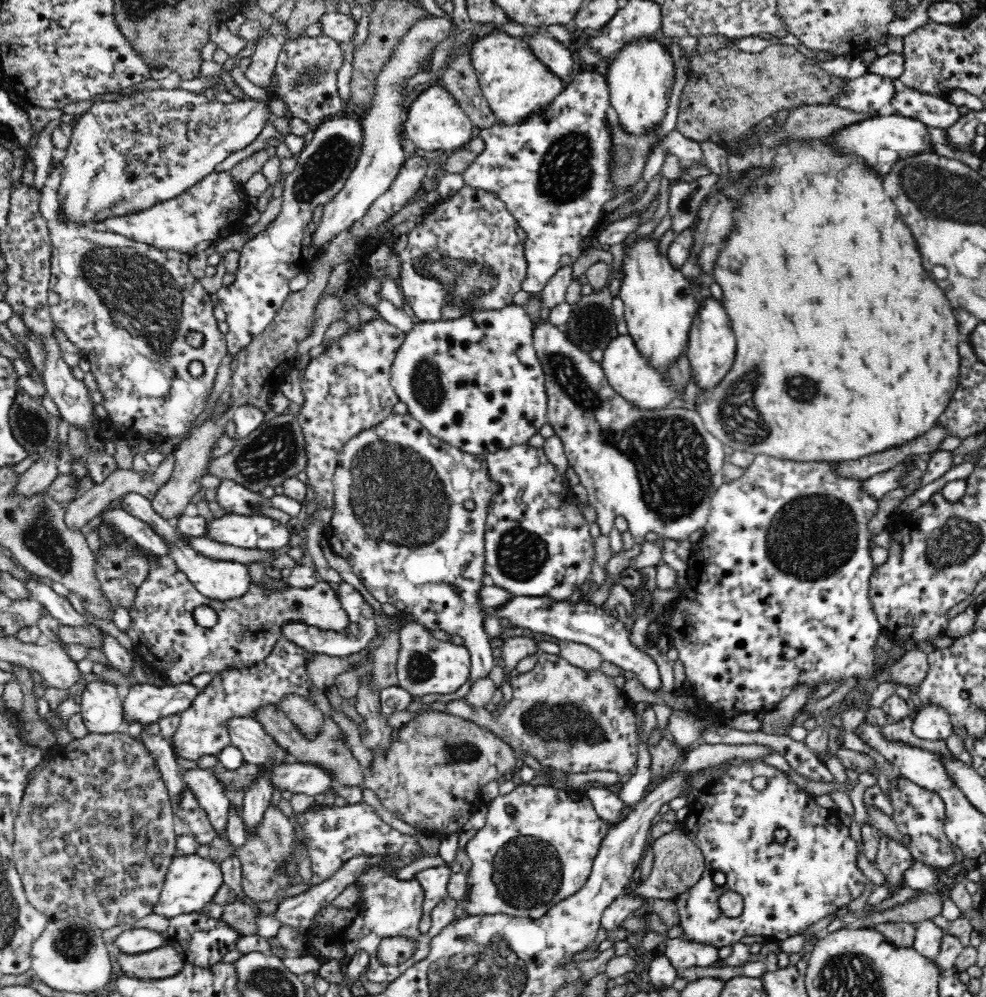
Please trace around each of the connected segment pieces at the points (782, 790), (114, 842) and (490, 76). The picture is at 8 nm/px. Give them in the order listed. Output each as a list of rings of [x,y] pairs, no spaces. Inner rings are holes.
[[[742,762],[737,766],[730,766],[724,774],[716,779],[712,784],[703,787],[702,794],[698,798],[697,802],[692,802],[690,806],[690,814],[685,817],[684,828],[688,833],[688,837],[694,841],[694,844],[702,851],[706,868],[704,874],[700,877],[700,880],[694,886],[686,889],[682,894],[675,896],[673,899],[676,908],[678,909],[679,921],[678,926],[682,928],[682,934],[688,941],[692,941],[698,944],[707,944],[714,948],[722,948],[722,946],[730,946],[742,940],[744,936],[760,936],[768,938],[771,941],[781,941],[787,936],[792,936],[796,933],[802,933],[804,930],[808,930],[808,926],[816,924],[818,920],[826,918],[828,914],[832,914],[835,910],[838,910],[841,906],[852,902],[856,898],[861,896],[864,886],[868,883],[868,878],[862,873],[862,870],[858,868],[858,856],[860,856],[860,846],[858,842],[852,838],[852,834],[848,829],[848,826],[844,826],[844,822],[840,821],[837,812],[826,801],[820,801],[814,794],[810,794],[805,789],[798,787],[785,773],[778,770],[776,767],[768,765],[764,762]],[[777,829],[786,829],[788,831],[788,837],[784,842],[777,841],[774,832]],[[714,872],[724,872],[726,875],[726,884],[723,886],[716,886],[712,881]],[[728,891],[738,892],[742,895],[744,906],[743,911],[738,916],[726,916],[724,911],[720,909],[720,896]]]
[[[121,732],[110,734],[90,733],[84,737],[74,738],[73,742],[64,746],[64,756],[60,760],[52,760],[44,765],[42,772],[26,786],[20,806],[20,814],[16,820],[16,842],[14,842],[14,862],[18,866],[20,878],[30,903],[44,913],[50,920],[68,918],[74,914],[76,917],[87,919],[95,927],[101,929],[124,925],[132,928],[136,920],[153,913],[155,904],[161,893],[165,876],[170,863],[178,855],[176,852],[177,836],[174,829],[174,817],[176,816],[171,805],[167,786],[161,779],[158,764],[146,746],[134,737]]]
[[[504,31],[487,34],[474,41],[469,56],[480,88],[497,120],[518,124],[539,113],[562,92],[565,84],[534,54],[525,38],[513,37]]]

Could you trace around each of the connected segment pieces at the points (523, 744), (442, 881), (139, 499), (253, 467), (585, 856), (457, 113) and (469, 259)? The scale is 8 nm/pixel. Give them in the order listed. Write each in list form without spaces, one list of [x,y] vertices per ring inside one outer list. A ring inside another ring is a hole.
[[[544,652],[532,670],[520,673],[511,683],[513,698],[498,716],[471,708],[464,698],[446,703],[447,712],[498,735],[512,749],[532,756],[542,767],[566,774],[604,770],[622,777],[636,767],[636,719],[630,698],[614,684],[614,677],[606,676],[600,669],[584,670],[560,654]]]
[[[432,866],[430,868],[424,868],[424,870],[418,870],[414,874],[414,879],[418,880],[424,887],[426,894],[426,900],[424,900],[424,908],[427,913],[430,913],[433,906],[442,898],[448,896],[447,883],[450,879],[450,867],[444,866]]]
[[[132,491],[122,497],[120,505],[127,511],[130,511],[132,515],[136,515],[136,517],[146,521],[152,527],[152,530],[156,534],[159,534],[162,540],[165,540],[164,544],[166,545],[169,557],[180,567],[180,570],[188,575],[190,581],[194,583],[194,586],[202,595],[212,600],[227,601],[229,598],[244,595],[248,590],[252,578],[250,578],[250,574],[248,573],[247,565],[232,560],[214,559],[214,557],[208,557],[200,553],[200,551],[196,551],[192,547],[190,537],[176,529],[176,526],[170,523],[170,519],[159,515],[150,499]]]
[[[282,413],[264,422],[249,435],[240,438],[240,443],[230,452],[214,458],[208,466],[210,474],[221,480],[238,482],[252,492],[260,494],[267,486],[283,486],[284,478],[297,476],[306,468],[304,435],[297,416]]]
[[[539,781],[517,785],[510,793],[494,798],[484,815],[486,826],[465,846],[472,866],[467,876],[468,892],[456,901],[456,914],[508,915],[540,920],[555,904],[585,888],[602,842],[613,828],[597,814],[584,790],[568,790]],[[507,806],[514,808],[514,814],[506,811]]]
[[[432,85],[422,91],[409,105],[406,120],[406,134],[422,150],[444,150],[455,152],[468,146],[474,125],[465,109],[444,86]]]
[[[464,185],[456,194],[442,199],[440,204],[429,206],[423,217],[422,224],[416,226],[408,234],[407,247],[400,255],[400,259],[402,259],[402,279],[398,283],[405,300],[408,300],[420,321],[452,320],[478,309],[499,309],[507,304],[514,303],[514,293],[522,288],[522,282],[526,280],[527,260],[525,259],[524,244],[520,242],[516,233],[518,224],[495,194],[485,190],[474,190]]]

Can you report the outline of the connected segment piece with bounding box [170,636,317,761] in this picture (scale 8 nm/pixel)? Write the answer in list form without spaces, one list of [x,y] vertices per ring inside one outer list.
[[[280,636],[274,644],[272,654],[260,664],[245,669],[226,669],[213,674],[212,682],[199,690],[191,708],[182,712],[178,731],[170,740],[176,753],[190,761],[197,761],[205,755],[218,757],[226,746],[233,746],[230,722],[234,718],[256,719],[265,707],[278,709],[293,722],[291,711],[283,709],[283,701],[286,701],[287,697],[298,695],[312,706],[316,704],[312,692],[317,686],[308,675],[308,662],[312,662],[314,658],[316,653]]]

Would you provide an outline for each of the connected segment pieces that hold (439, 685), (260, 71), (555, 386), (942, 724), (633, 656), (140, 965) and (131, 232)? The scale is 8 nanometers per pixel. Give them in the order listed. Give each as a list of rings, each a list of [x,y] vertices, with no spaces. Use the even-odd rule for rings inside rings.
[[[380,603],[382,613],[396,617],[400,621],[400,654],[396,660],[398,686],[412,696],[428,694],[449,695],[457,691],[467,681],[471,672],[471,654],[462,645],[440,641],[432,636],[432,631],[416,621],[408,622],[394,604]]]
[[[269,34],[262,37],[258,41],[257,50],[251,55],[250,66],[244,70],[244,76],[256,86],[272,87],[281,47],[282,43],[277,36]]]
[[[539,319],[533,330],[533,342],[545,372],[549,396],[546,418],[562,439],[568,466],[575,470],[580,484],[587,490],[588,501],[596,510],[600,534],[612,532],[617,516],[628,520],[630,536],[636,544],[646,542],[648,534],[682,541],[692,532],[704,528],[709,519],[712,497],[726,480],[722,466],[729,451],[725,450],[723,442],[706,430],[699,412],[677,403],[660,410],[638,410],[610,388],[600,363],[592,360],[588,352],[576,349],[560,327],[551,324],[548,319]]]
[[[925,706],[916,712],[912,732],[924,740],[943,740],[954,734],[954,726],[950,717],[942,709]]]
[[[513,596],[510,604],[500,610],[489,610],[491,616],[506,618],[511,625],[530,629],[532,632],[555,636],[559,641],[584,644],[597,650],[604,660],[616,664],[624,671],[638,673],[638,681],[644,691],[662,689],[659,665],[654,659],[633,645],[623,622],[607,614],[602,607],[588,602],[573,603],[570,600],[554,600],[548,596]]]
[[[171,946],[148,952],[126,954],[119,950],[116,958],[123,972],[134,974],[139,979],[161,979],[179,973],[186,962]]]
[[[214,170],[178,196],[170,197],[170,200],[156,202],[150,208],[124,216],[107,217],[97,223],[131,240],[154,245],[158,249],[173,249],[193,255],[206,250],[216,240],[216,236],[226,229],[229,211],[242,215],[252,209],[242,184],[234,182],[226,171]]]

